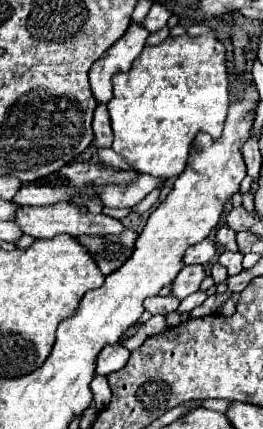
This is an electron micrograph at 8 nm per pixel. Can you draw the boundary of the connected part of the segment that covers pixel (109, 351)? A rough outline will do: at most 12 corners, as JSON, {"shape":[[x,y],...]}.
{"shape":[[122,344],[98,354],[96,374],[108,376],[124,368],[128,352]]}

